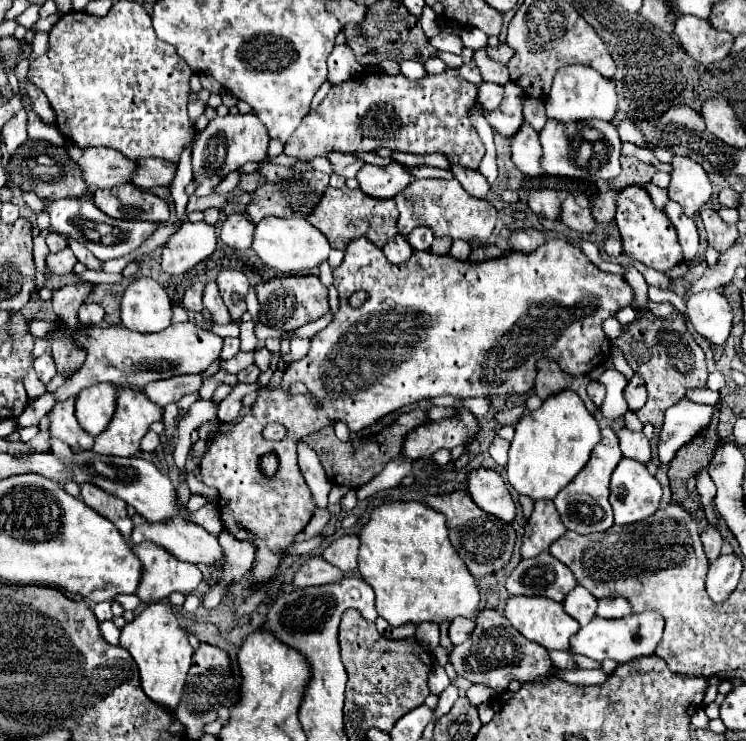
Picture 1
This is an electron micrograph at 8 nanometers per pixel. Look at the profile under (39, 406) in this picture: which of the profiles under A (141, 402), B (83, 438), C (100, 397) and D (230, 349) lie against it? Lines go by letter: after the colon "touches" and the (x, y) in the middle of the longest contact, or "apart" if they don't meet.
A: touches (130, 388)
B: touches (59, 401)
C: touches (94, 385)
D: touches (221, 348)

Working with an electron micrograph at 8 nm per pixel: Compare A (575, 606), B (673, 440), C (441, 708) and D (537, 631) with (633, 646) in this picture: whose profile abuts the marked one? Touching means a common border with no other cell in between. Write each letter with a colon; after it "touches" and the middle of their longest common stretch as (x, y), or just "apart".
A: touches (589, 622)
B: apart
C: apart
D: touches (570, 637)

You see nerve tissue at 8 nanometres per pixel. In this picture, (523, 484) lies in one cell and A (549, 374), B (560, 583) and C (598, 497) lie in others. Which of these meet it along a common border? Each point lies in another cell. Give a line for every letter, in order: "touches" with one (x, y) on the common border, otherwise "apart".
A: touches (577, 395)
B: apart
C: touches (584, 465)

